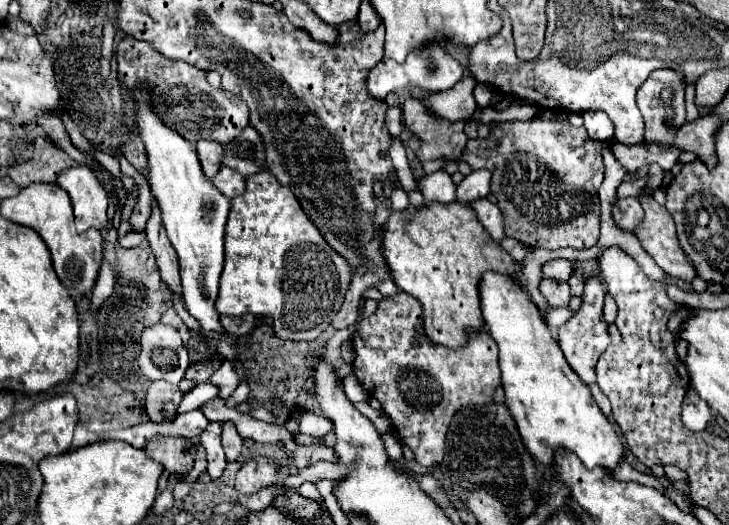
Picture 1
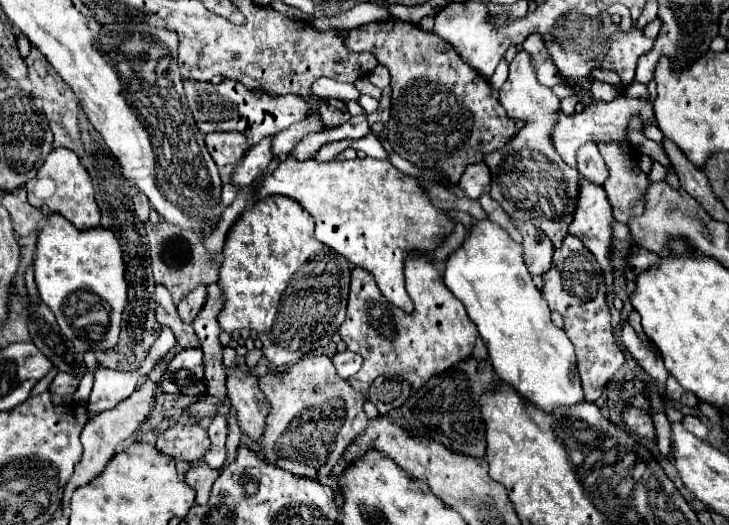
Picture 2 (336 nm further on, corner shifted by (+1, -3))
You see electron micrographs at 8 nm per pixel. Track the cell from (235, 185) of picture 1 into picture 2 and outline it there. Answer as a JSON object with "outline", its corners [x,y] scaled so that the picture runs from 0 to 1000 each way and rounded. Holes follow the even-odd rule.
{"outline":[[[366,259],[355,274],[344,278],[342,290],[333,297],[333,305],[322,316],[320,347],[328,354],[344,354],[350,339],[364,328],[364,320],[374,301],[377,297],[372,297],[372,259]]]}

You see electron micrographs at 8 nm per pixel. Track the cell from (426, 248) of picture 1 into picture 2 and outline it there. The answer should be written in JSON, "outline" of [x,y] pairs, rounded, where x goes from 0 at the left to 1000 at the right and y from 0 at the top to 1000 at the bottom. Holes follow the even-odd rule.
{"outline":[[[391,297],[391,305],[383,305],[383,316],[377,328],[366,331],[361,347],[355,350],[350,377],[366,377],[366,373],[396,373],[407,381],[432,419],[432,453],[460,476],[462,484],[473,488],[481,503],[490,503],[501,514],[506,514],[525,564],[531,564],[534,575],[556,590],[558,598],[567,594],[567,575],[558,564],[556,552],[556,526],[553,526],[553,499],[558,480],[594,480],[610,450],[619,446],[621,423],[613,415],[608,400],[599,400],[588,381],[575,347],[567,335],[558,335],[547,328],[536,309],[517,305],[517,301],[487,301],[487,305],[451,305],[451,309],[435,309],[435,305],[405,305],[402,297]]]}

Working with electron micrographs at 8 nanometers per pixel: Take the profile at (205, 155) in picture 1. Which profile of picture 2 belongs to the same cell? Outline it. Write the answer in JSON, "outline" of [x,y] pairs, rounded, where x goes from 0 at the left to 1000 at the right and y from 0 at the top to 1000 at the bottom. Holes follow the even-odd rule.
{"outline":[[[289,251],[281,259],[284,286],[298,316],[322,316],[336,297],[342,274],[331,251]]]}

